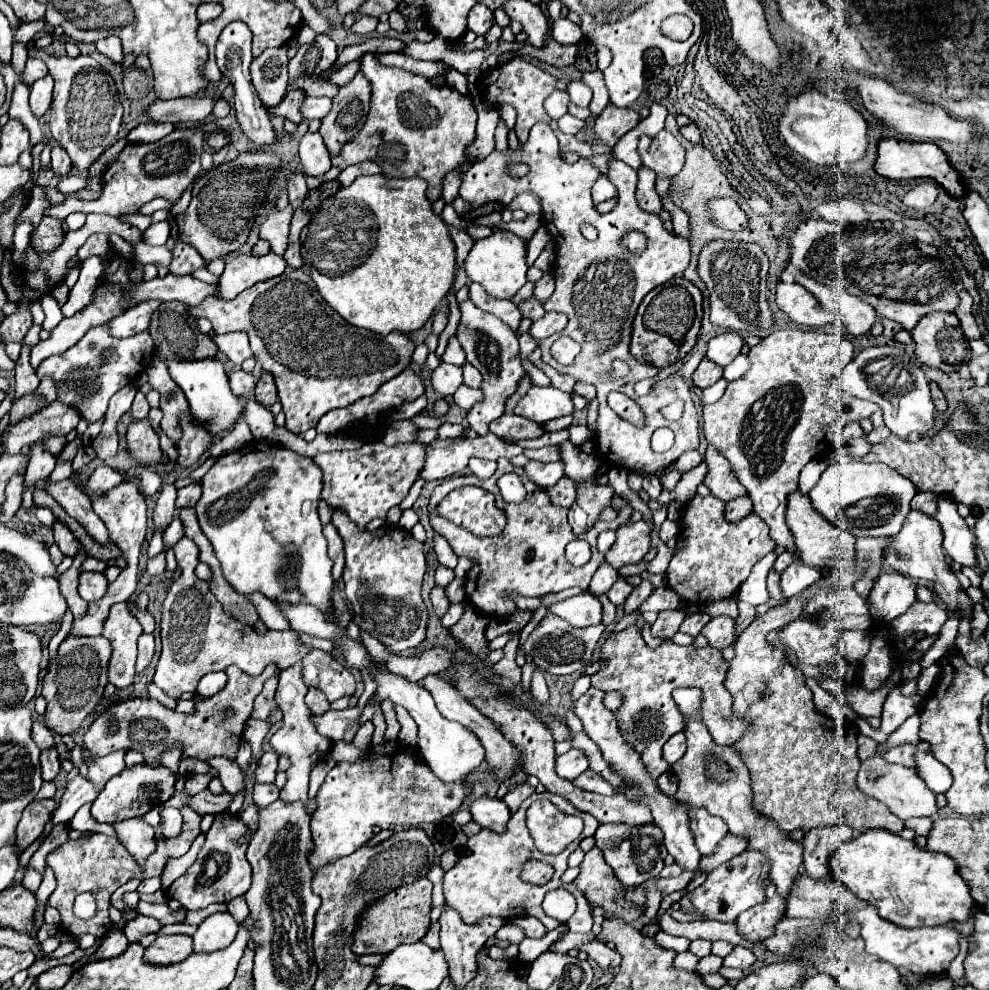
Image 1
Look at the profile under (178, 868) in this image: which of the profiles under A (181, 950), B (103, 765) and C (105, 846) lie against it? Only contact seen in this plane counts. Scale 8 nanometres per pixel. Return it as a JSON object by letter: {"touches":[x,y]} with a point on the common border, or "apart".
{"A":"apart","B":"apart","C":{"touches":[180,856]}}

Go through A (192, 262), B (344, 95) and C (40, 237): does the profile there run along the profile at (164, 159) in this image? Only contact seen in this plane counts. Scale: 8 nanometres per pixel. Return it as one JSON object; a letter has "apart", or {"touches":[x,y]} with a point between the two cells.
{"A":"apart","B":"apart","C":{"touches":[54,217]}}

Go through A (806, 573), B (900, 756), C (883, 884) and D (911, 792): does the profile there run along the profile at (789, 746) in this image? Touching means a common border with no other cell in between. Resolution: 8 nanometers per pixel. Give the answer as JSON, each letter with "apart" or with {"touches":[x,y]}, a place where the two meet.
{"A":{"touches":[800,592]},"B":"apart","C":{"touches":[878,827]},"D":{"touches":[875,797]}}

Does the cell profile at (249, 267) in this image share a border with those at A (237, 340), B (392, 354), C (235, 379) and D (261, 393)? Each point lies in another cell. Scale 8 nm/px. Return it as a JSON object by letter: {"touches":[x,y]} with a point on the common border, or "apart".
{"A":"apart","B":{"touches":[248,287]},"C":"apart","D":"apart"}

